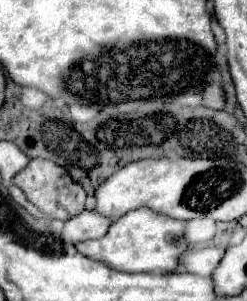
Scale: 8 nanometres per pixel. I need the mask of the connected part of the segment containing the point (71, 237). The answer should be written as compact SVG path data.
M82 210L78 216L70 218L64 224L62 238L70 244L84 242L84 240L90 240L90 238L100 238L108 232L112 222L114 222L112 218L102 216L96 210Z

